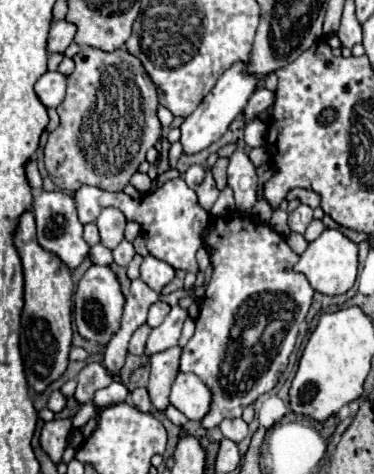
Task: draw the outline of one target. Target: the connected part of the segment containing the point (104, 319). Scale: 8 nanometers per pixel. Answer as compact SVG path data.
M92 265L80 279L74 295L74 321L78 333L88 341L108 345L110 339L116 335L116 331L120 331L122 311L124 311L124 295L116 273L108 265Z

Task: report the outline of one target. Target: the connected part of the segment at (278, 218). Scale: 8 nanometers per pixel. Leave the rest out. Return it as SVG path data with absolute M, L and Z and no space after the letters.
M276 209L276 211L272 213L272 219L270 219L272 229L278 231L282 237L286 237L286 235L290 233L290 229L288 229L288 225L286 225L286 219L288 219L288 215L286 215L286 211L282 211L282 209Z

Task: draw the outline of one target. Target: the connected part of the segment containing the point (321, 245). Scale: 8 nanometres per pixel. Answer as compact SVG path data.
M326 229L318 239L314 239L308 249L300 255L300 261L294 265L298 273L304 273L314 291L320 291L324 295L340 295L346 293L358 273L358 245L352 243L344 233L338 229Z

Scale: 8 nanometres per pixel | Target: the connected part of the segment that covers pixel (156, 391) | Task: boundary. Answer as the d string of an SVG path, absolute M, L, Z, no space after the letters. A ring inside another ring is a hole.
M170 347L166 351L150 355L150 381L148 381L148 393L152 399L152 405L156 409L166 409L170 387L178 375L178 361L180 361L180 347Z

